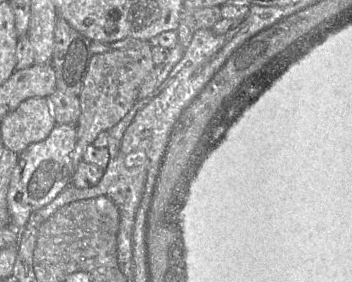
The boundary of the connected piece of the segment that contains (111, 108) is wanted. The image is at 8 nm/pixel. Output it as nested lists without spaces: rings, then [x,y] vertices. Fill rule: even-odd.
[[[152,45],[139,49],[114,50],[92,57],[79,95],[81,112],[77,123],[77,141],[72,152],[74,170],[83,160],[86,148],[93,144],[99,133],[117,125],[132,109],[142,82],[154,67]]]

